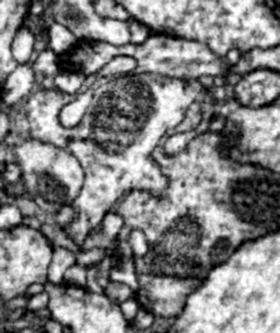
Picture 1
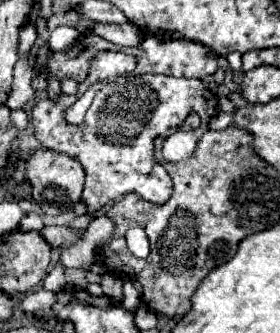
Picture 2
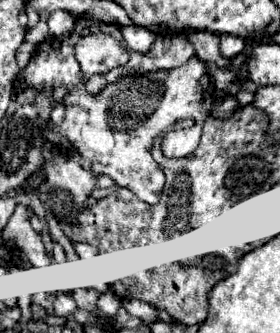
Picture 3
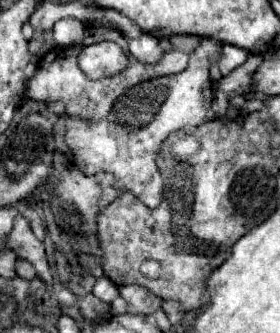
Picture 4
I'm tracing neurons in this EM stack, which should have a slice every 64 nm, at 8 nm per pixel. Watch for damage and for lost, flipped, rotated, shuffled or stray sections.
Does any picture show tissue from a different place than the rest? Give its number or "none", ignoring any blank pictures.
none

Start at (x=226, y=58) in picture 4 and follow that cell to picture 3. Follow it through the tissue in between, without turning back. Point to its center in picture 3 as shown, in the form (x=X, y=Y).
(x=232, y=48)

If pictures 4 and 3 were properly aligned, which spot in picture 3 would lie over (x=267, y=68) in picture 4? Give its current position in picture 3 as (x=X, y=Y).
(x=262, y=55)

